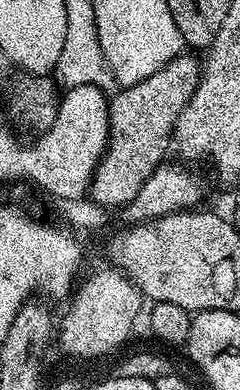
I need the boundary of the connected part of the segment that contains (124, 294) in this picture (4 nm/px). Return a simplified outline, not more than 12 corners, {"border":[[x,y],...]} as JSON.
{"border":[[123,271],[82,279],[58,323],[75,358],[130,336],[143,295]]}

